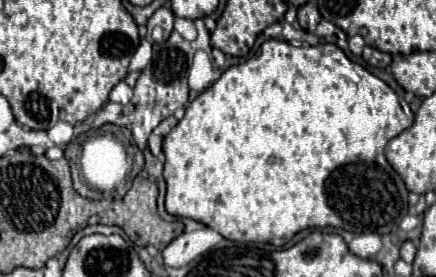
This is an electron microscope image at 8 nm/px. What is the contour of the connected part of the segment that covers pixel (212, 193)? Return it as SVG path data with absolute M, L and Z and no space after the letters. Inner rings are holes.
M268 39L260 45L260 49L244 63L228 67L218 81L214 81L206 91L202 91L190 105L186 107L186 115L178 121L178 125L164 137L162 151L166 155L164 163L164 179L166 179L166 211L176 217L188 217L208 225L218 231L222 237L238 243L272 243L282 247L290 241L298 231L308 227L336 227L352 233L394 233L408 213L408 191L400 179L400 175L390 167L384 157L386 143L408 129L414 123L414 113L408 103L398 97L382 79L366 71L362 65L352 63L340 47L332 43L292 47L280 39Z

